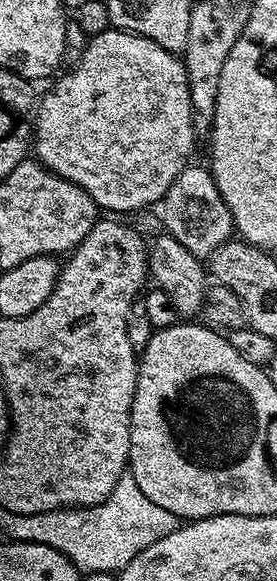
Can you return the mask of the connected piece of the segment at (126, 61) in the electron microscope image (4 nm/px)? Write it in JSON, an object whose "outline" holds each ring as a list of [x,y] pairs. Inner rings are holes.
{"outline":[[[109,29],[93,35],[87,41],[82,50],[80,60],[65,71],[67,74],[47,92],[41,95],[37,103],[38,115],[32,121],[32,154],[37,161],[52,174],[58,174],[64,180],[76,184],[91,198],[95,206],[103,211],[115,210],[115,215],[126,216],[129,210],[142,210],[145,206],[161,203],[162,198],[168,192],[172,180],[180,176],[180,172],[186,166],[191,165],[190,153],[194,150],[194,138],[196,131],[193,124],[192,100],[188,88],[188,76],[186,75],[185,61],[179,55],[169,54],[167,50],[160,48],[158,44],[147,38],[141,38],[139,34],[129,34],[126,30]]]}

